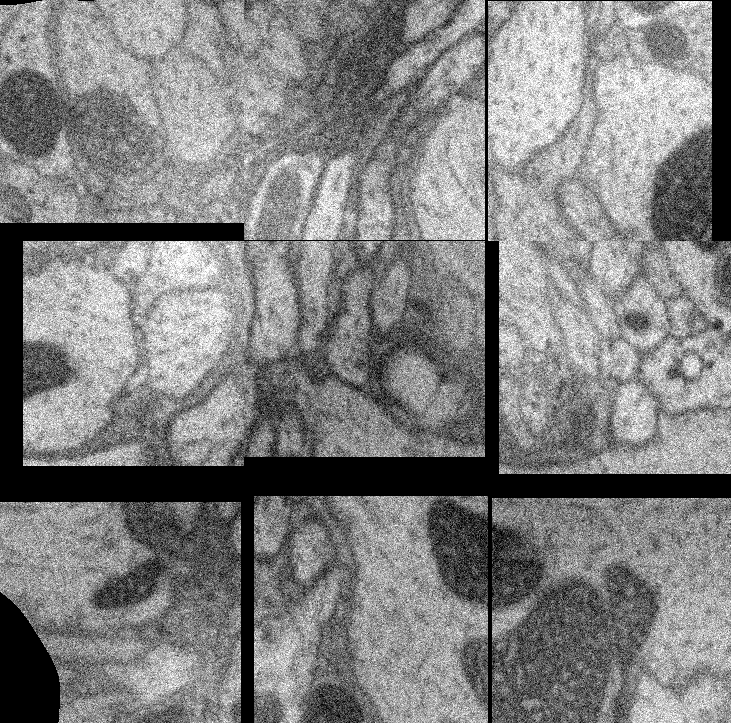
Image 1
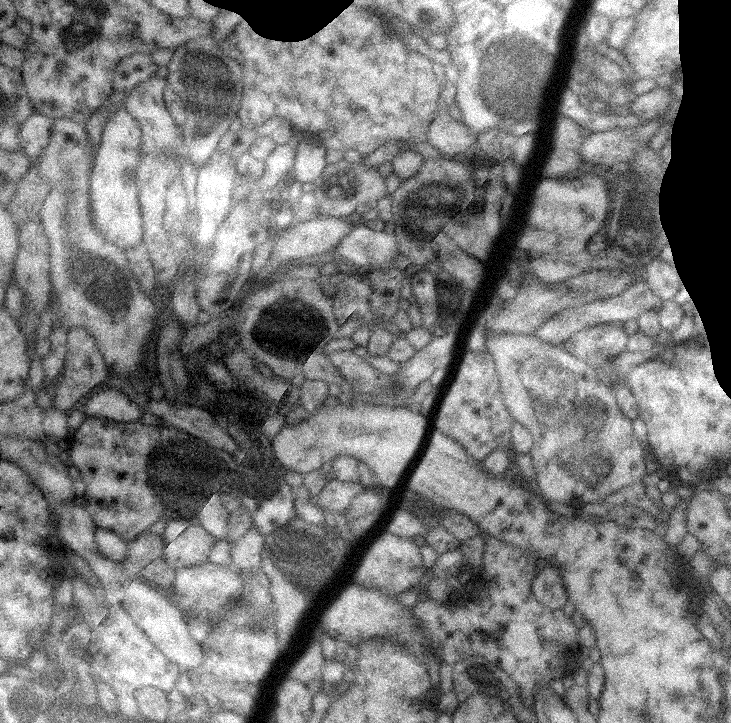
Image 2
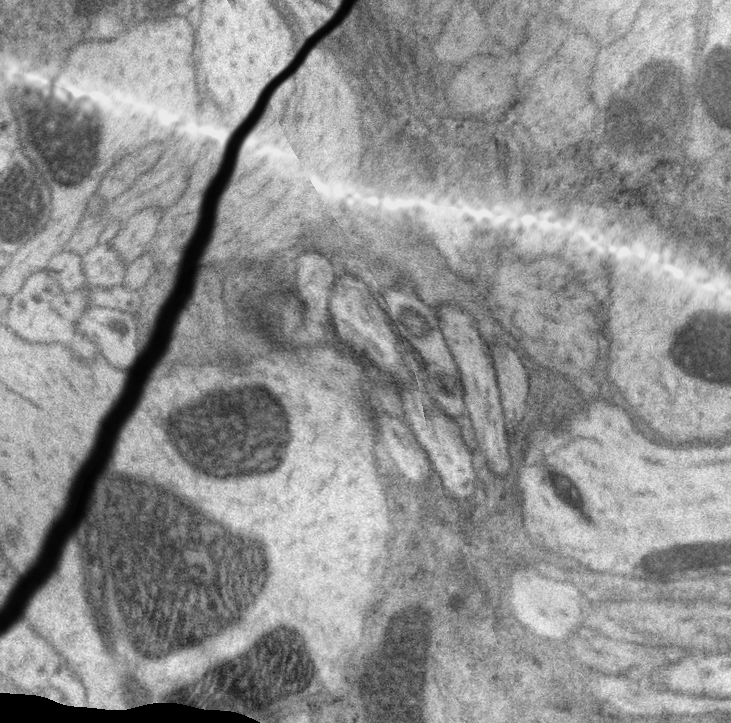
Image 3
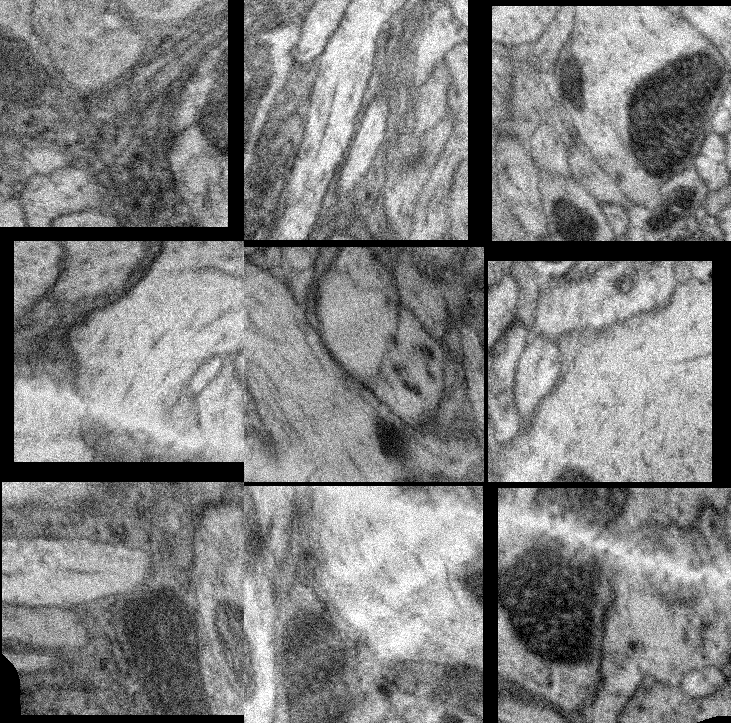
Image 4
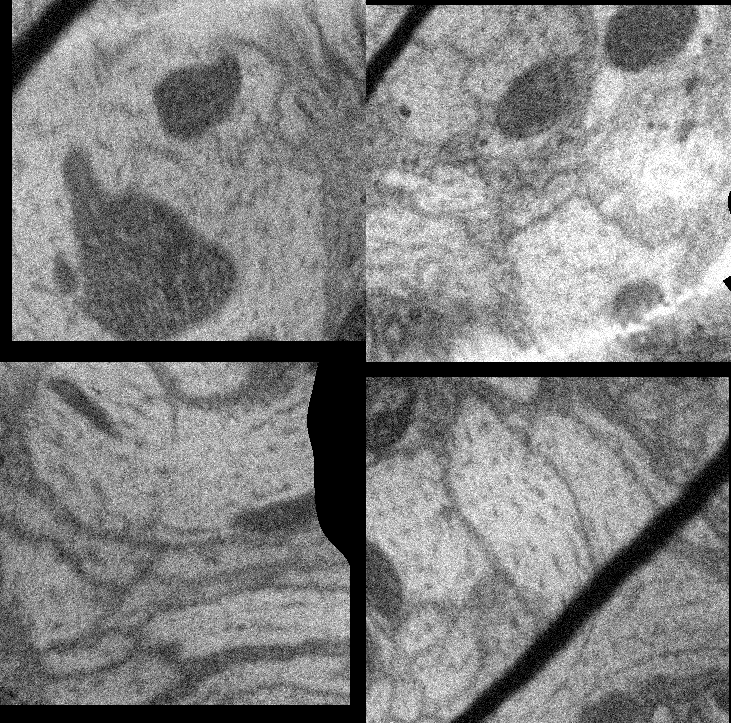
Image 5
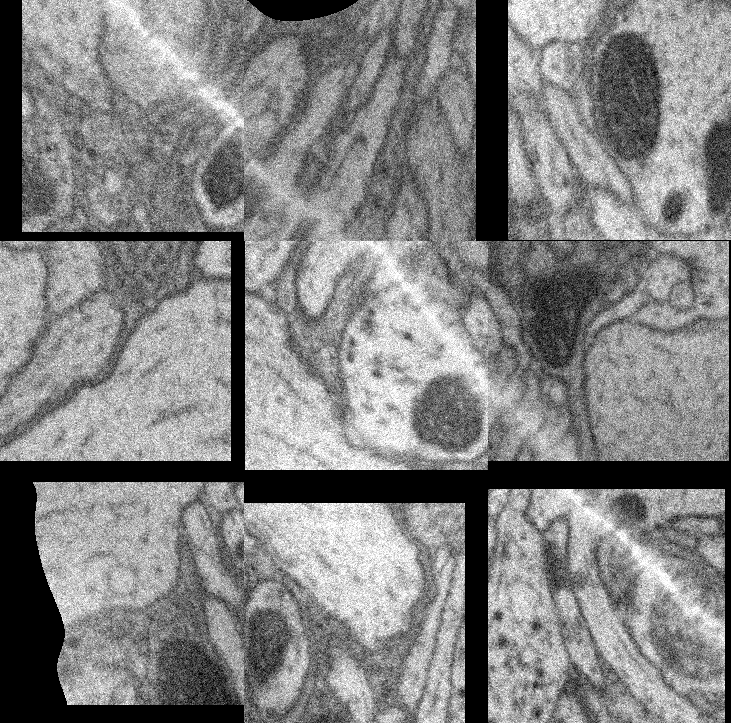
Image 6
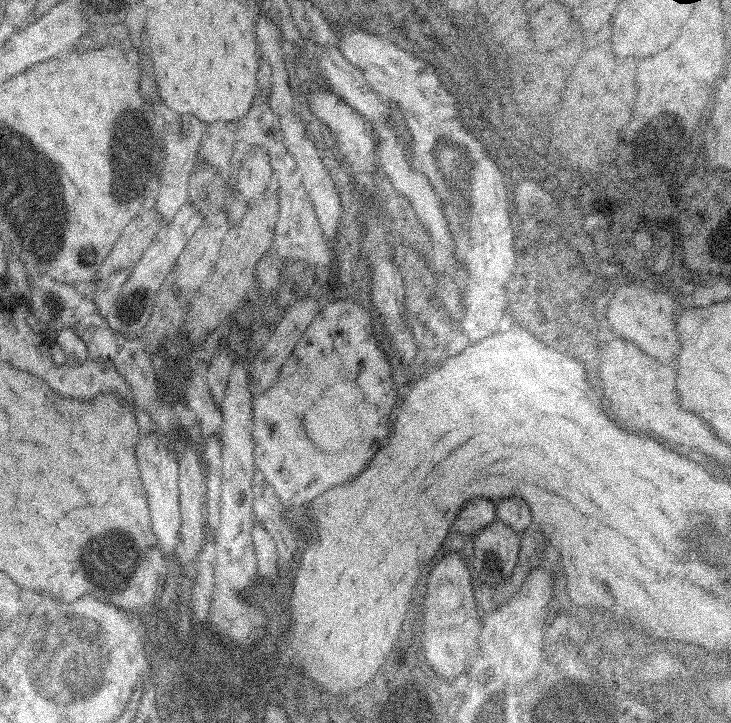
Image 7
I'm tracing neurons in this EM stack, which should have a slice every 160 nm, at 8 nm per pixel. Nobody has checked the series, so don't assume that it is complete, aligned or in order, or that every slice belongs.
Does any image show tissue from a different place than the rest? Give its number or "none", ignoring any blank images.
2

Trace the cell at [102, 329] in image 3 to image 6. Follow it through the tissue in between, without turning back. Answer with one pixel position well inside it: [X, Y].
[614, 643]

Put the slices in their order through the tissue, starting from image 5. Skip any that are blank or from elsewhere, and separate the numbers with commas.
5, 3, 1, 4, 7, 6

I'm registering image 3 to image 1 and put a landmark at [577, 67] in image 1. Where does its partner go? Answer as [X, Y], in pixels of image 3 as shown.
[204, 18]

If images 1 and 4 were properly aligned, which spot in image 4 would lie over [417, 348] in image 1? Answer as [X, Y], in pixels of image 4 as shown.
[361, 281]

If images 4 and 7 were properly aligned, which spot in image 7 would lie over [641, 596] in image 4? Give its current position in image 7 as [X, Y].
[105, 680]

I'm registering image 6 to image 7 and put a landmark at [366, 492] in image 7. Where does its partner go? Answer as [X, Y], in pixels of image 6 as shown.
[388, 463]

